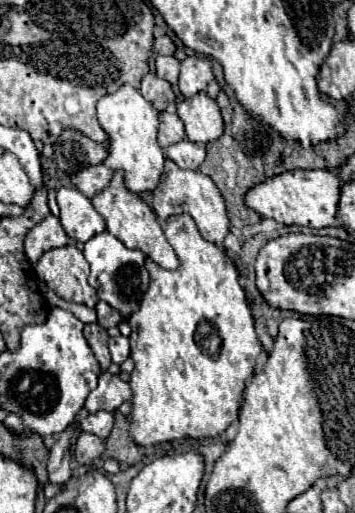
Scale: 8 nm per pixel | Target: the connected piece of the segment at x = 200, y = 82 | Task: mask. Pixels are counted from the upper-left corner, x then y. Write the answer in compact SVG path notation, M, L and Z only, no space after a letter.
M189 55L181 61L181 75L179 75L179 89L185 97L193 97L195 93L203 91L213 81L213 67L207 57Z

